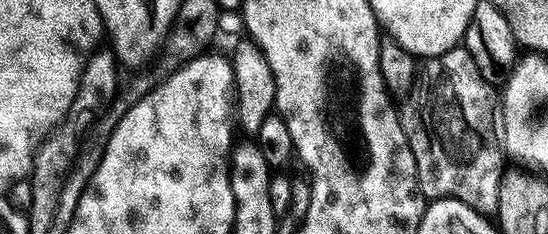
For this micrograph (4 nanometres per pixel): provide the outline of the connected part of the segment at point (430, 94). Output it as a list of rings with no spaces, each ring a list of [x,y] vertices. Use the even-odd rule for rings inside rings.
[[[462,46],[446,50],[441,56],[427,57],[417,67],[416,81],[403,97],[398,111],[402,130],[414,154],[420,193],[429,201],[457,200],[491,217],[498,210],[498,190],[506,171],[506,157],[498,135],[498,92],[482,78],[478,66],[474,66],[474,58]]]

